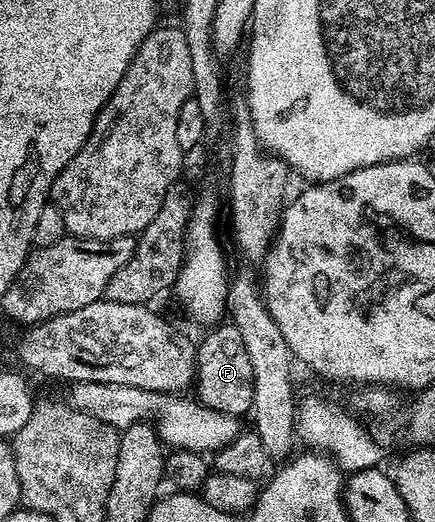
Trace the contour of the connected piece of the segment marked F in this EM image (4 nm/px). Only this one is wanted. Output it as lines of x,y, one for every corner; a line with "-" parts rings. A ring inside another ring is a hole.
216,324
209,330
212,331
204,339
199,339
196,348
195,397
203,406
218,412
247,415
254,400
254,367
250,365
250,355
246,352
242,335
231,324

